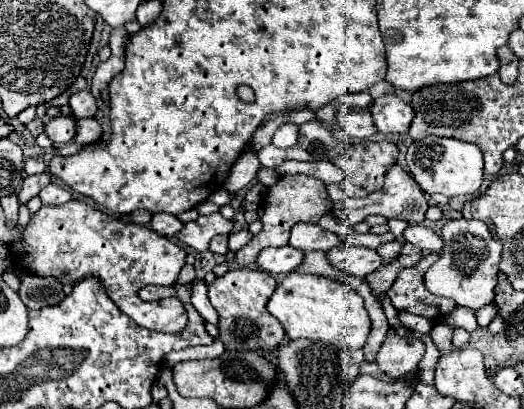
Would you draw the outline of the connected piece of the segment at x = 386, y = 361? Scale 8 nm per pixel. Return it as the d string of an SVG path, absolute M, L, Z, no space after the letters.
M397 334L387 336L377 354L377 366L387 378L399 380L417 370L417 364L423 358L423 354L425 344L421 340L401 338Z

